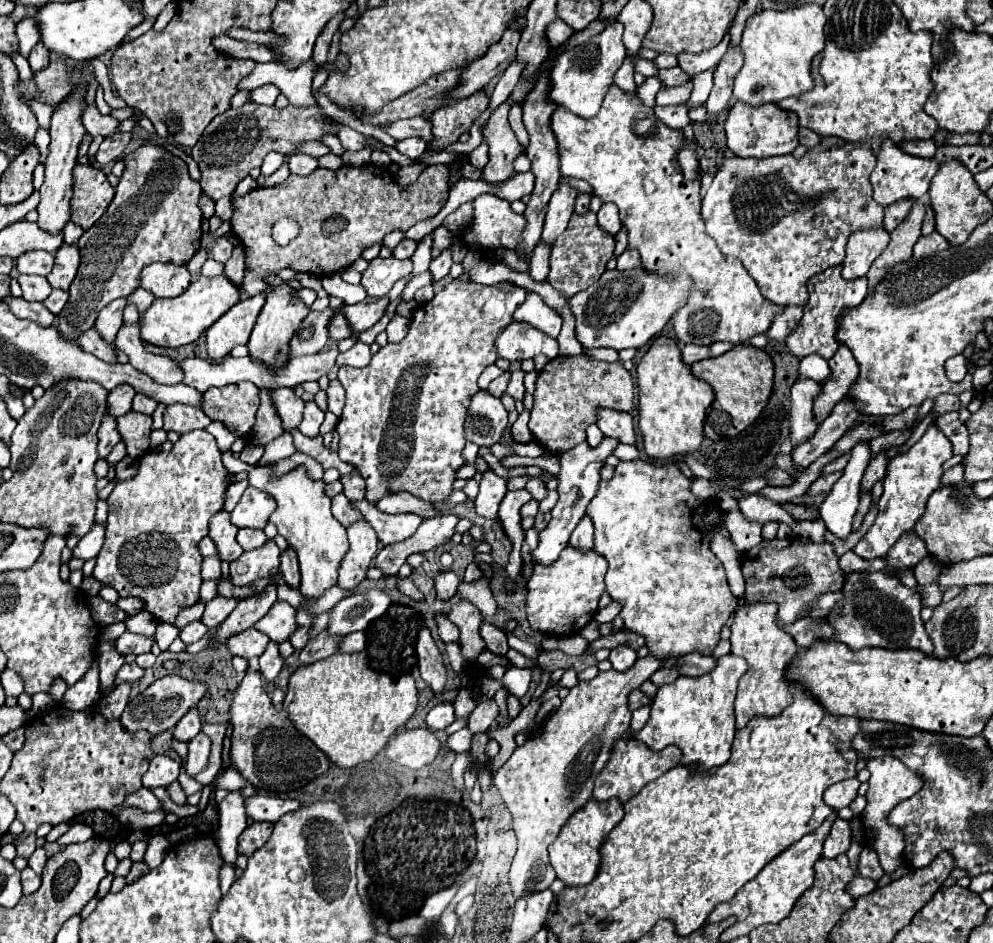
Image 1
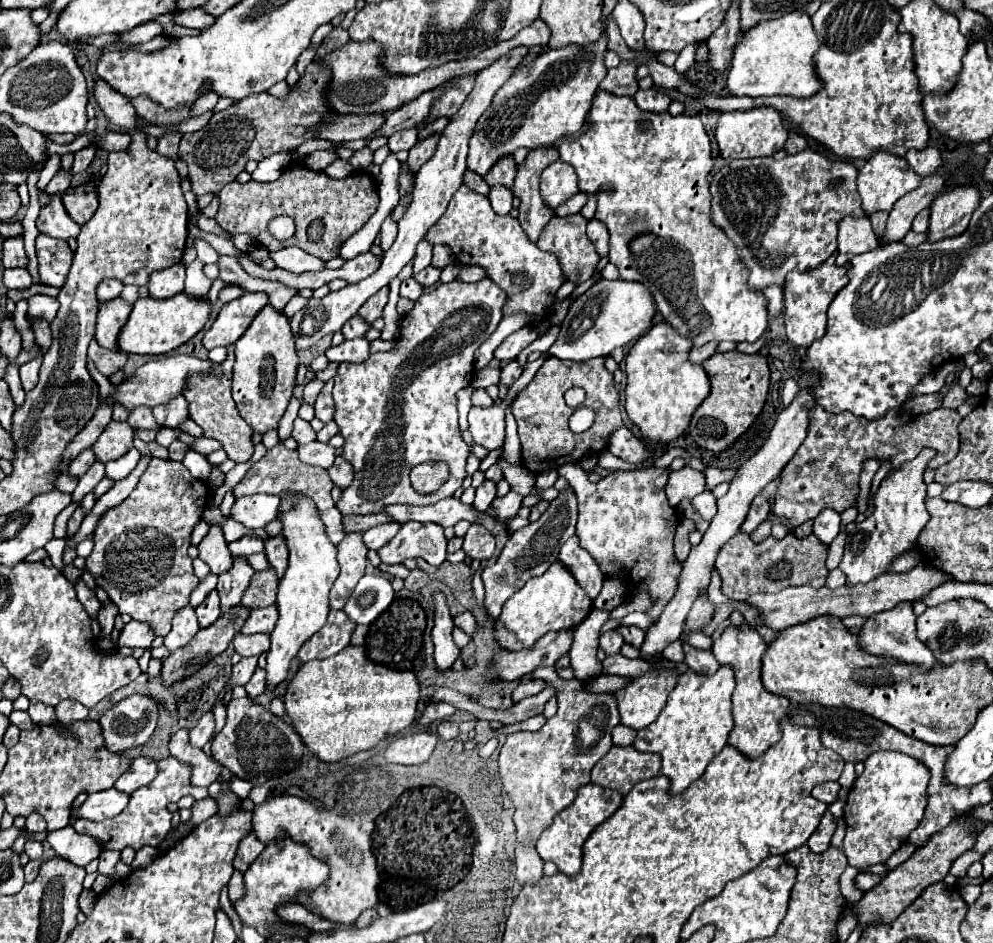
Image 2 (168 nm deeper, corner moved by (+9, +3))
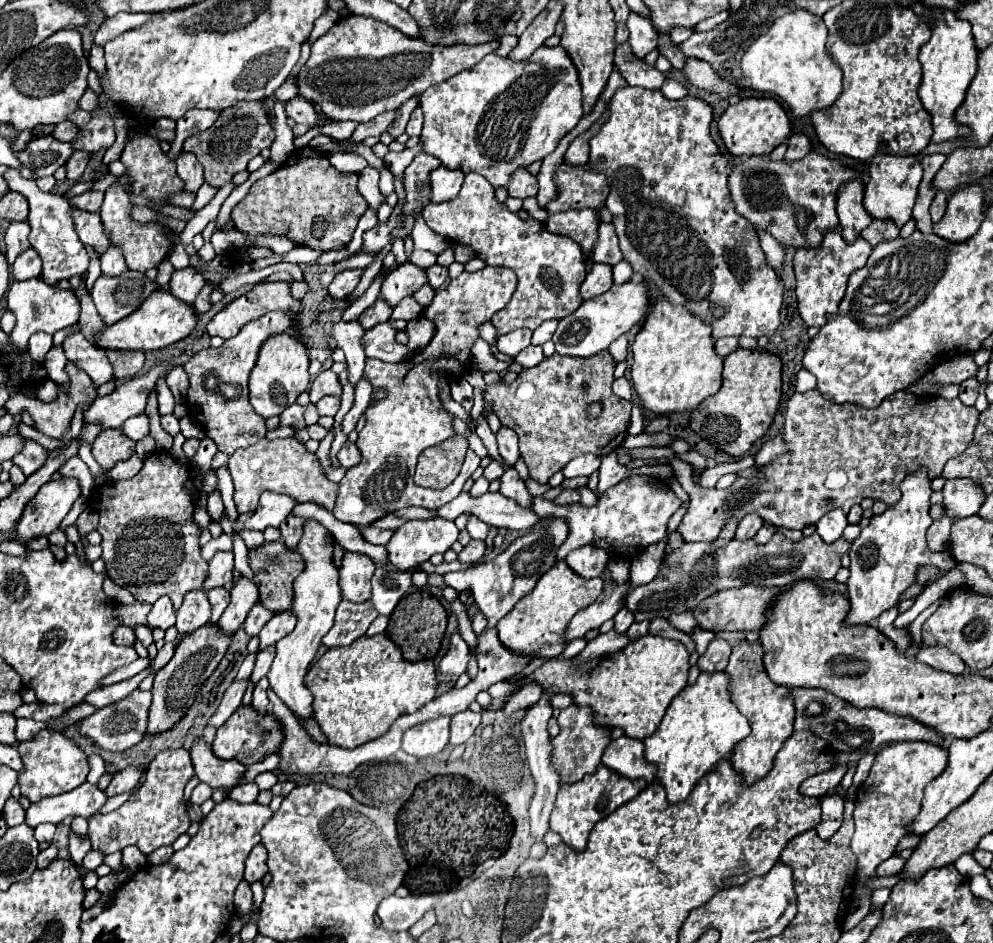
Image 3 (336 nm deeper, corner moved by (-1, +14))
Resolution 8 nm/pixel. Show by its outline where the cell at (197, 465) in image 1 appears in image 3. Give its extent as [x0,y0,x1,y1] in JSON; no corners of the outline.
[92,452,208,610]

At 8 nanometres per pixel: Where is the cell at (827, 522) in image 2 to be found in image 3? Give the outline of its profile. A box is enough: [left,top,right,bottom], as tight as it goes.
[816,508,848,542]

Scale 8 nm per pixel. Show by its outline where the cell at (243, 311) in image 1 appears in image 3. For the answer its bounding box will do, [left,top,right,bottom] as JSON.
[206,282,300,340]

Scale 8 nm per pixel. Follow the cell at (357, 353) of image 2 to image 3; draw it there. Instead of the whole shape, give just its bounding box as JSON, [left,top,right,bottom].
[362,322,410,362]

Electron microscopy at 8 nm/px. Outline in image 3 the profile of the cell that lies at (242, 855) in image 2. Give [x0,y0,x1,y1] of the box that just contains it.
[244,844,268,882]

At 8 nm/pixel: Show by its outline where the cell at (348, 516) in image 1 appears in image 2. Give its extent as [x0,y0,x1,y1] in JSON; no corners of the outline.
[344,513,394,533]

